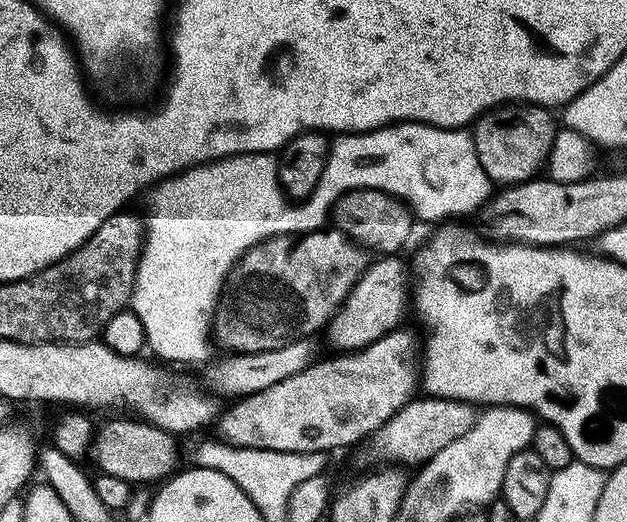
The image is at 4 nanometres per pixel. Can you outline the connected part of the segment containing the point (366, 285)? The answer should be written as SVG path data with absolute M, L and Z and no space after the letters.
M382 255L375 258L364 270L363 275L356 281L355 287L348 293L339 309L332 315L332 320L326 326L326 333L332 336L332 341L340 351L355 351L364 349L368 345L382 338L388 332L395 330L406 307L406 277L408 279L407 262L398 255Z

